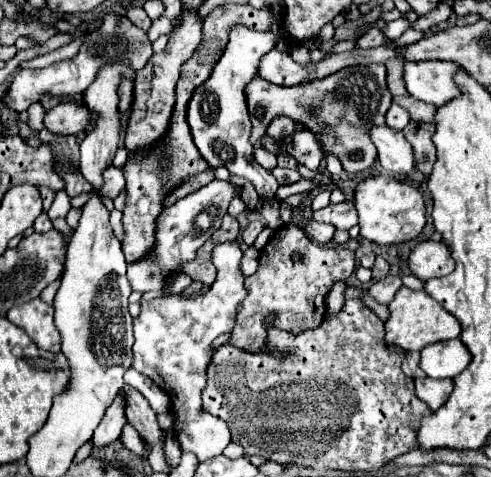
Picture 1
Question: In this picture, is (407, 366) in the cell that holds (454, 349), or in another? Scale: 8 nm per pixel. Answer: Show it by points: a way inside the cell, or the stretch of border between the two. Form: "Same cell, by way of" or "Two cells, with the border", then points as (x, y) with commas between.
Two cells, with the border (420, 352), (420, 367), (422, 368), (422, 371), (426, 373), (427, 376)

